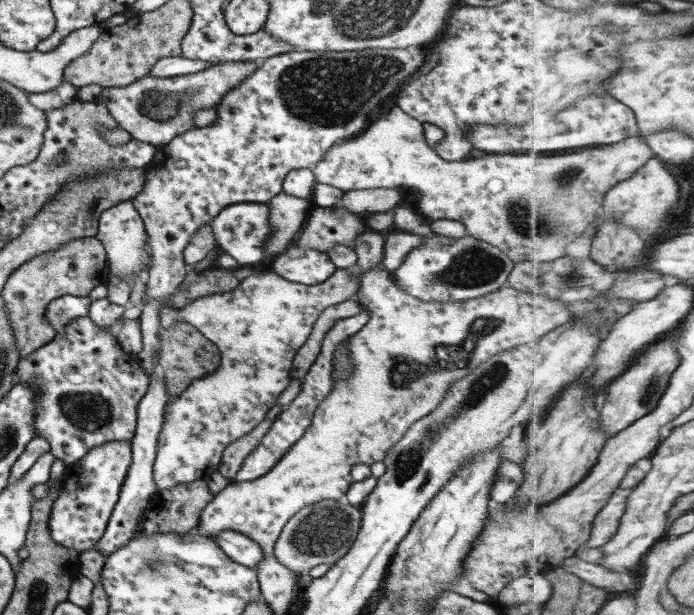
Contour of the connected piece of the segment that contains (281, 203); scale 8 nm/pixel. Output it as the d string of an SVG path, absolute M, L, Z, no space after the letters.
M280 191L267 202L270 209L271 235L265 242L267 256L278 255L291 246L305 223L308 210L313 207L311 199L298 198Z

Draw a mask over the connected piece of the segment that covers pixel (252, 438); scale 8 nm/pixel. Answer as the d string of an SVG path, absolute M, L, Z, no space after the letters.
M277 417L262 420L248 434L241 436L232 444L226 446L218 470L224 478L227 478L229 482L235 480L236 474L242 467L244 460L265 437L275 420L277 420Z

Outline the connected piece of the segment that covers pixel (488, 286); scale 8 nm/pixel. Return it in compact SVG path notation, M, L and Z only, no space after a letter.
M433 233L432 236L421 237L423 244L409 252L403 259L403 263L393 270L393 277L399 289L405 290L408 294L426 302L437 300L445 303L478 298L507 285L507 278L510 276L515 262L512 262L508 255L504 254L499 248L468 235L462 238L451 238L450 236L440 236Z

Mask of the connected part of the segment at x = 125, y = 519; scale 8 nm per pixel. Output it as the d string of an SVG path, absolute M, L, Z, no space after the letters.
M160 372L151 375L148 391L140 400L137 408L137 425L135 435L131 440L132 463L130 463L128 475L123 482L118 502L112 511L108 526L102 538L95 544L99 553L104 554L105 557L126 546L134 538L137 519L143 516L145 509L150 505L150 501L155 497L157 488L152 476L152 466L154 459L156 459L158 435L163 427L165 407L170 400L171 396L168 394L168 388L166 388L166 383Z

